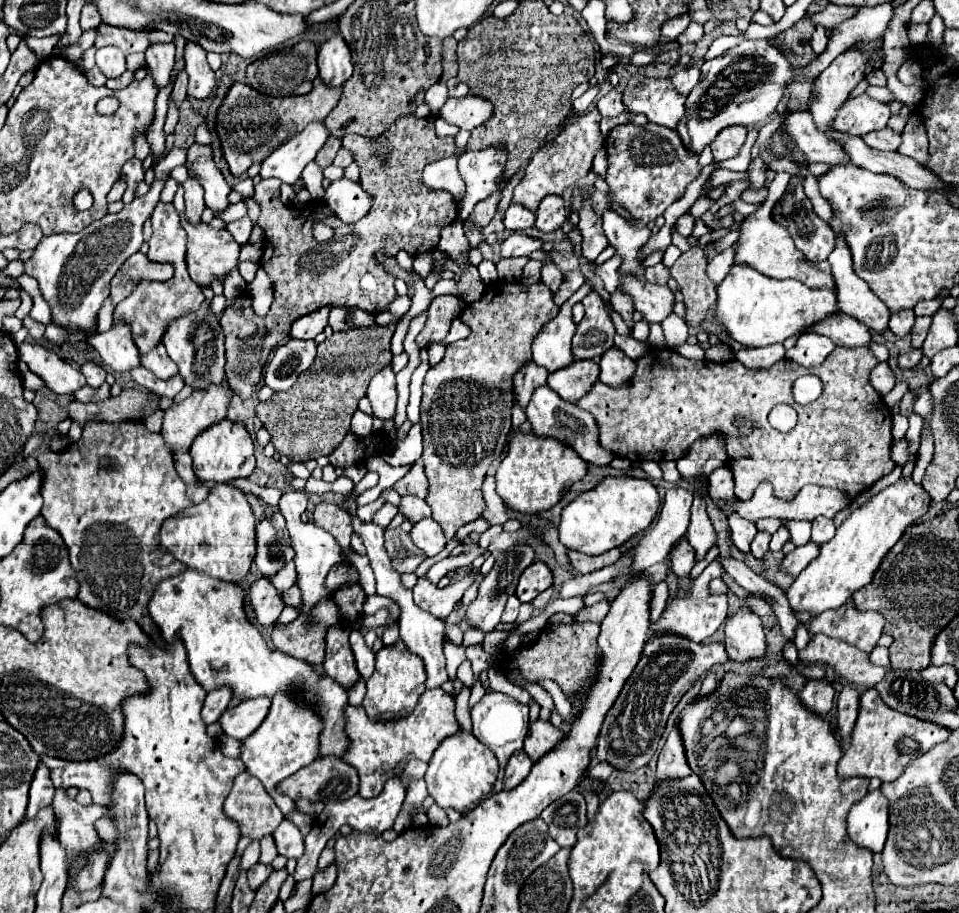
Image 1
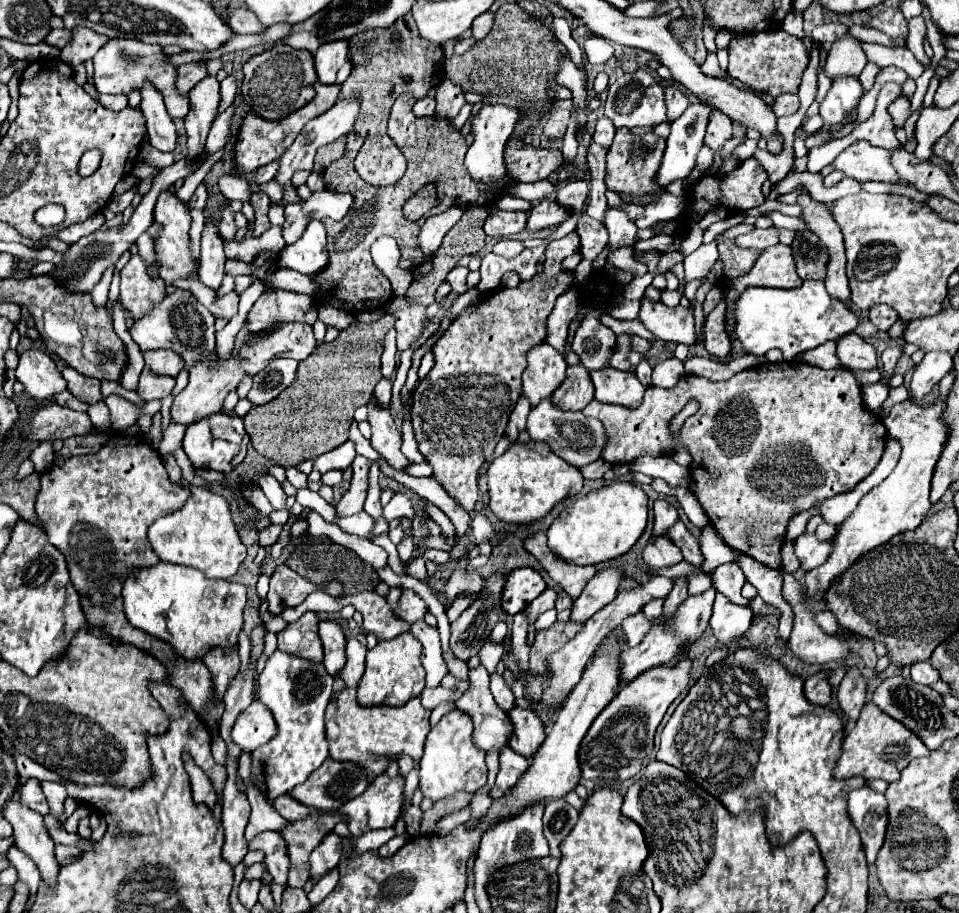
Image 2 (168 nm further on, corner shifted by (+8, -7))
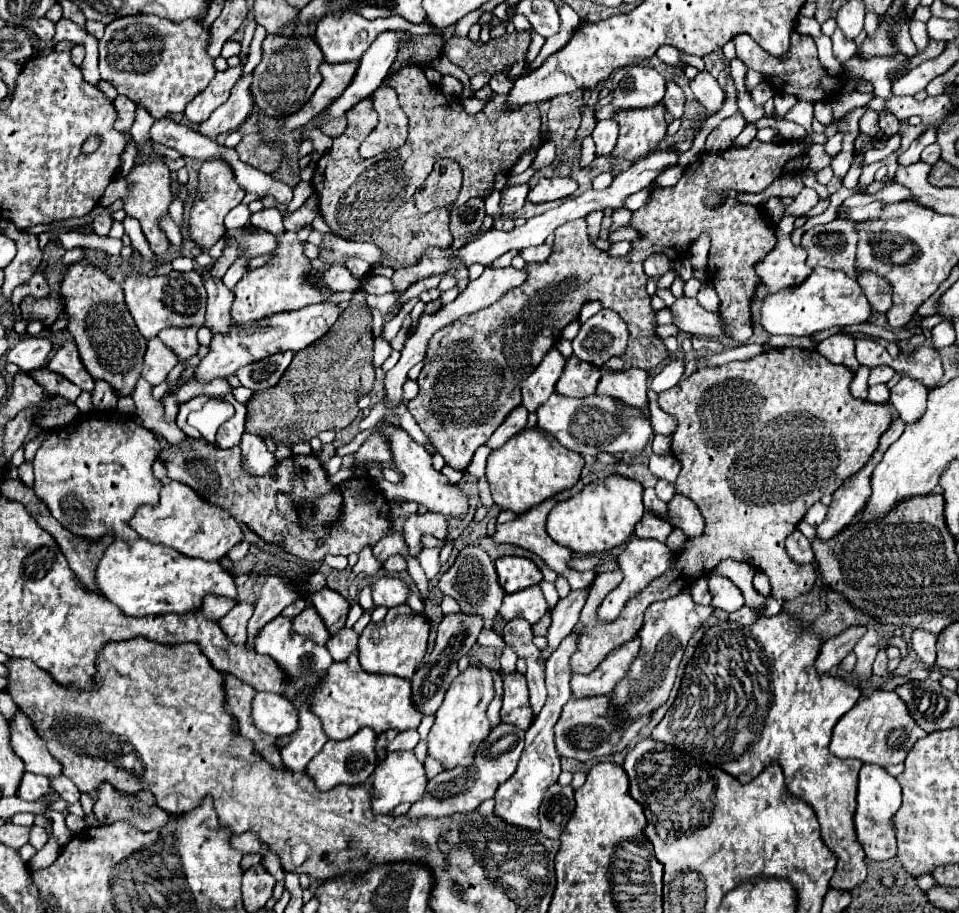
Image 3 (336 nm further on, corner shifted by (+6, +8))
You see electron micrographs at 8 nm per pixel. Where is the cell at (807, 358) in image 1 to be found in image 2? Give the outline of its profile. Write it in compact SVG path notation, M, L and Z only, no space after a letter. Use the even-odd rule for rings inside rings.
M836 342L830 344L822 344L810 352L804 352L804 362L818 366L818 368L826 368L826 370L834 370L834 368L842 368L838 356L836 356Z

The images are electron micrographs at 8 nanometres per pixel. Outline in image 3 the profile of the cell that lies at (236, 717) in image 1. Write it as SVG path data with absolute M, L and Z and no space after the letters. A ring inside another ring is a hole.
M256 693L252 699L252 723L258 731L282 737L296 731L298 715L288 699L276 693Z

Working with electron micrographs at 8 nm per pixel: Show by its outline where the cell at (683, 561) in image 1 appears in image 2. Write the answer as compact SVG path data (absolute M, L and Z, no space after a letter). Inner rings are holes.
M658 536L644 546L642 558L650 568L664 568L682 562L682 552L668 536Z

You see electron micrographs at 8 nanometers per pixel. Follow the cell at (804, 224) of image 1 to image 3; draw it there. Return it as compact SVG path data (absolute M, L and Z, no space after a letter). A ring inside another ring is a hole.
M834 219L828 225L816 225L802 235L802 247L808 253L810 267L840 269L856 279L856 231L854 221Z

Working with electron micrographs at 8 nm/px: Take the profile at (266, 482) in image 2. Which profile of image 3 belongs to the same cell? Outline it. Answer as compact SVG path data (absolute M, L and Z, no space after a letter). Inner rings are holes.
M244 433L240 449L242 449L244 469L248 473L252 475L272 475L274 473L278 459L274 457L274 453L266 449L266 443L262 437Z

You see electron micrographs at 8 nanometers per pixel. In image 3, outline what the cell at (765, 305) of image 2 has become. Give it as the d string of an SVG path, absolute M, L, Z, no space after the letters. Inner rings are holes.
M814 269L800 285L792 289L780 289L780 293L768 293L760 305L760 325L770 335L812 335L832 327L848 327L868 321L872 309L856 279L846 277L844 271Z

